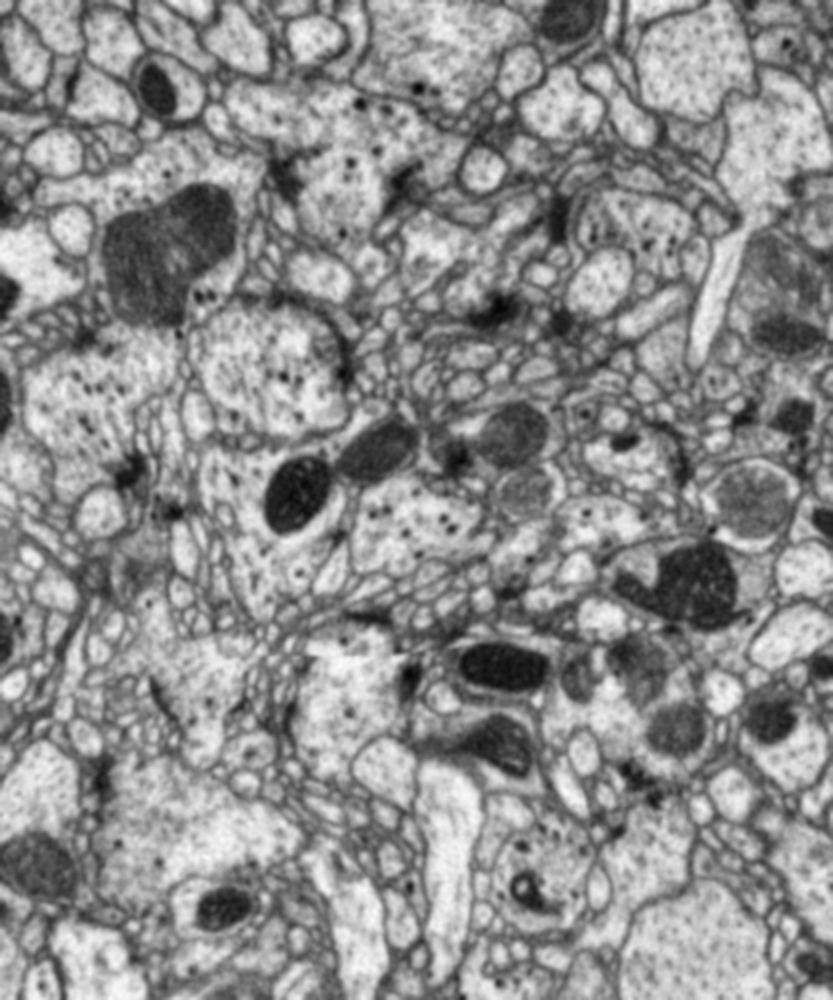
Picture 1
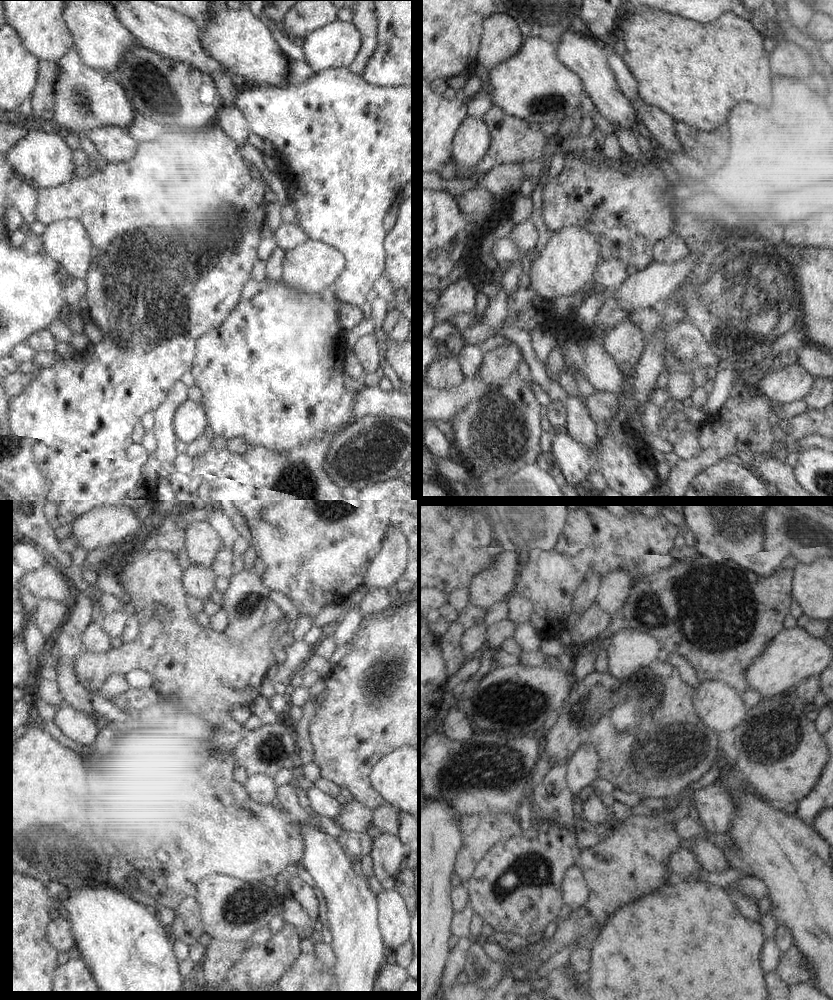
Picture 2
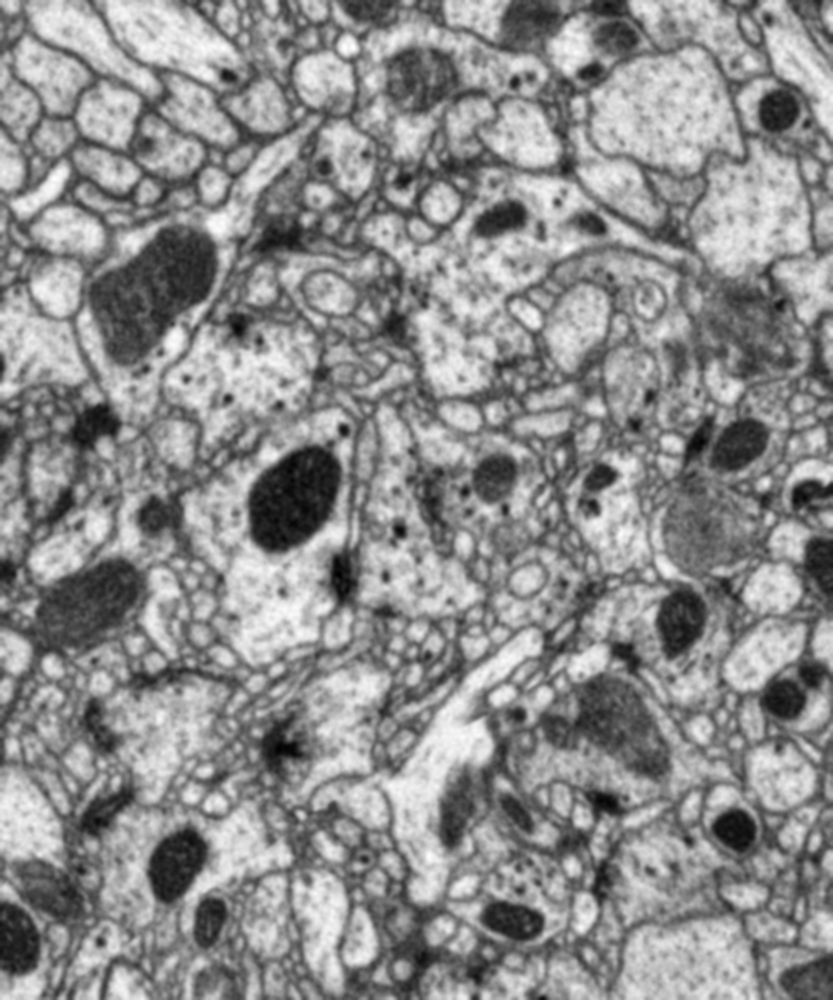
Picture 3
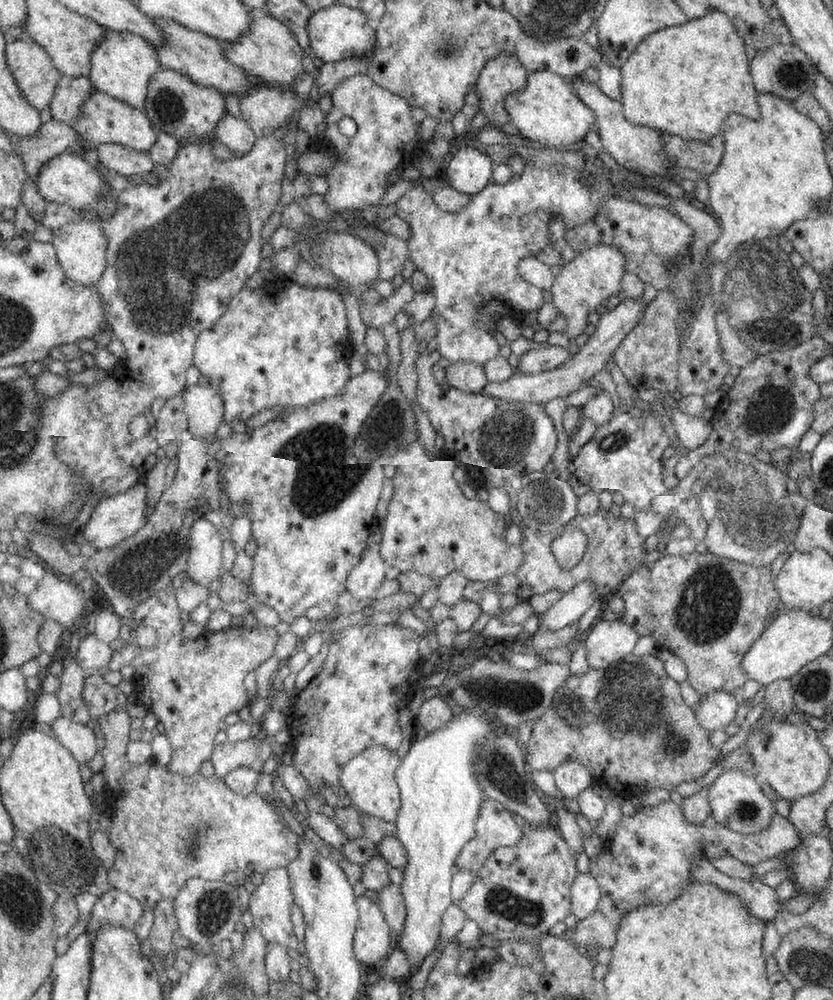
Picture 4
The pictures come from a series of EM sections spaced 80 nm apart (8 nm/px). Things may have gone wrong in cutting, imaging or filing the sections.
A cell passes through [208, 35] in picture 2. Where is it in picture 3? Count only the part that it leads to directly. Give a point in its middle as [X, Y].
[262, 107]

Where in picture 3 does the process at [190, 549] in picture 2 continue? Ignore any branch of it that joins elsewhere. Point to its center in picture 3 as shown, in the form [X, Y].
[164, 586]

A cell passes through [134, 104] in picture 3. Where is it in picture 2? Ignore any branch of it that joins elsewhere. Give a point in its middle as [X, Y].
[102, 37]

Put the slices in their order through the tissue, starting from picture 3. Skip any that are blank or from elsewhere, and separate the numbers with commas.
3, 4, 1, 2

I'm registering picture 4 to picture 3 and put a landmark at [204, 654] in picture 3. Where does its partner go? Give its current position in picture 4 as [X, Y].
[245, 613]

